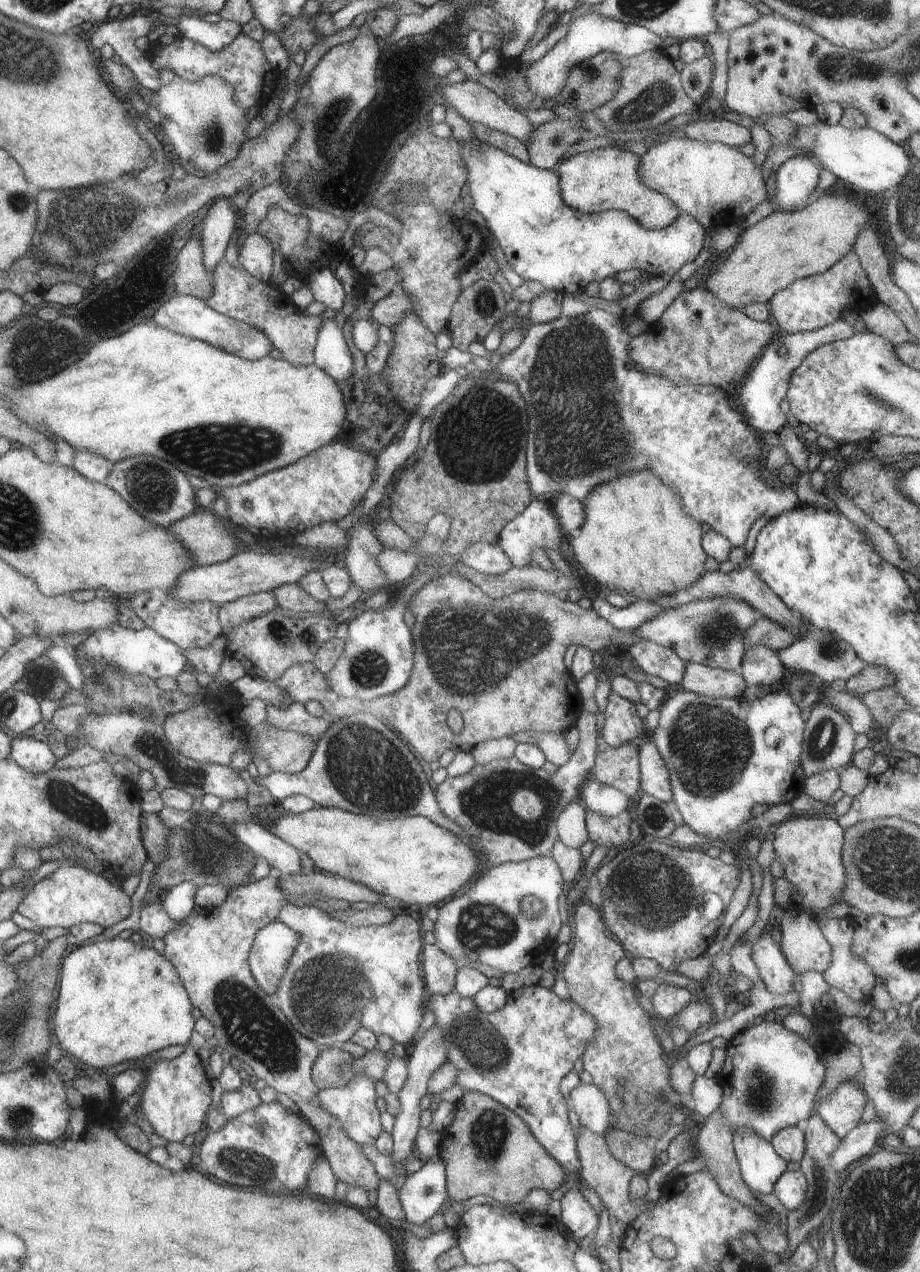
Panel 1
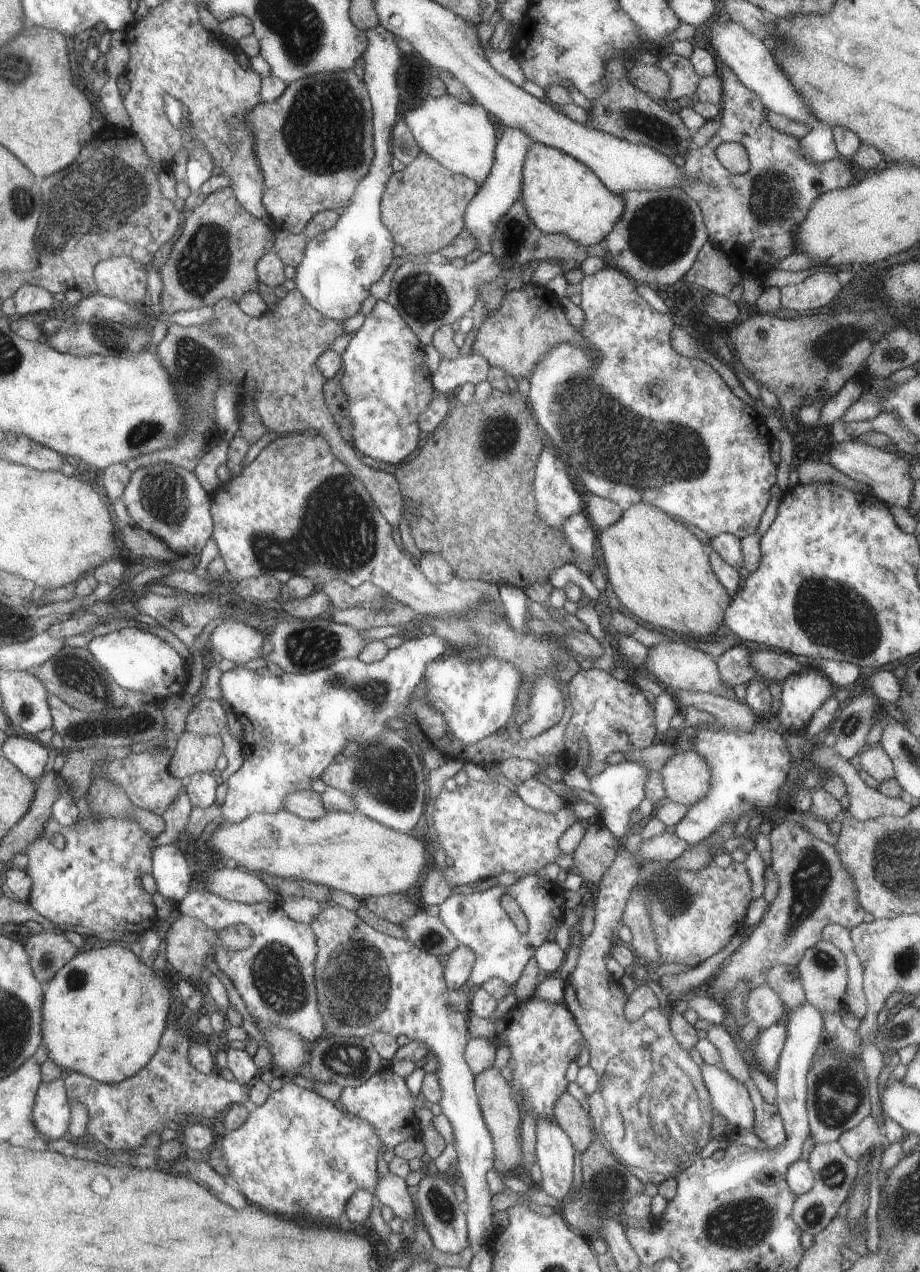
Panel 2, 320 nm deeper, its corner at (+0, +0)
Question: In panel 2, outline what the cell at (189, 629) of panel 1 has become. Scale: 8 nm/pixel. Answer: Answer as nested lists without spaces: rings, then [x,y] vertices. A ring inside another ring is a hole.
[[[230,620],[211,632],[206,648],[208,653],[218,652],[222,658],[242,666],[254,658],[265,658],[262,654],[264,638],[252,625]]]

